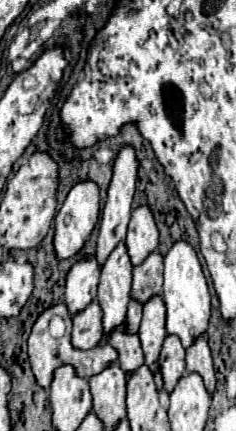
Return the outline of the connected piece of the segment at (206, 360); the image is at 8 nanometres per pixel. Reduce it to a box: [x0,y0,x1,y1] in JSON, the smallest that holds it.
[186,333,216,393]

